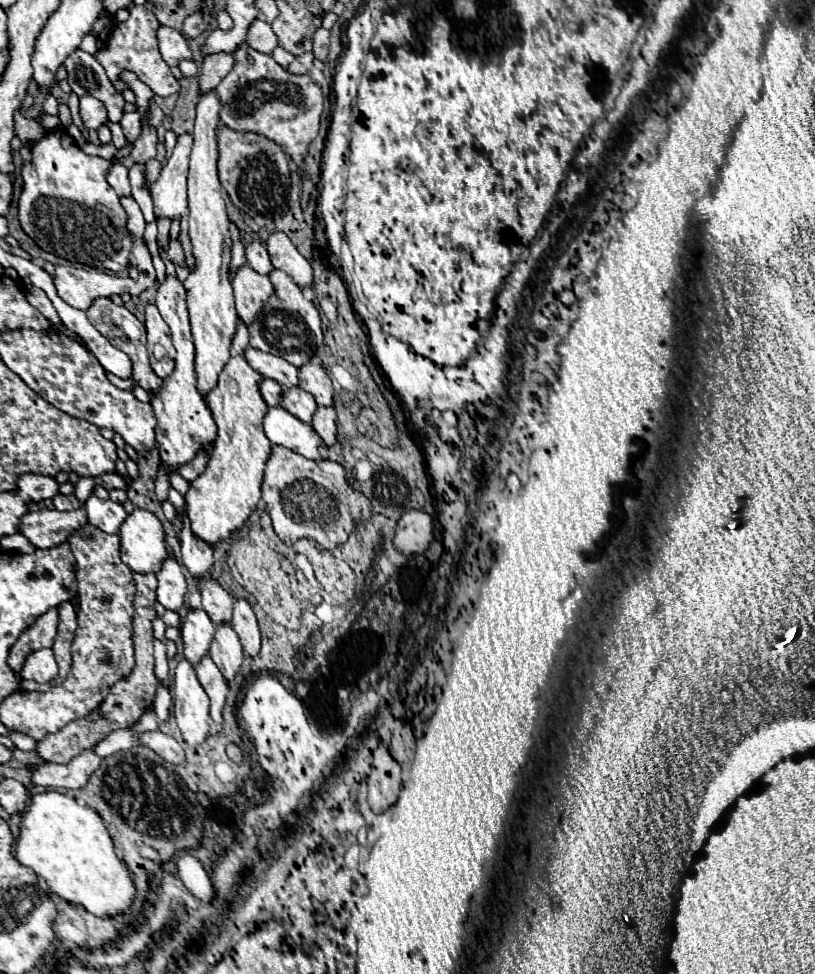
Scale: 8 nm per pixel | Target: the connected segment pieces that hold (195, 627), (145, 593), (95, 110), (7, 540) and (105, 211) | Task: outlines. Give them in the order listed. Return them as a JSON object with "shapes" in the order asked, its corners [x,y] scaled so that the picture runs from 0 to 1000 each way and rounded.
{"shapes":[[[[244,623],[244,625],[232,625],[232,631],[222,644],[225,652],[225,664],[227,664],[227,675],[242,683],[244,677],[256,668],[259,656],[264,652],[264,640],[259,640],[256,631]]],[[[163,590],[168,607],[166,607],[166,633],[163,633],[163,660],[166,660],[166,687],[146,701],[139,703],[139,707],[134,709],[134,714],[129,716],[129,720],[124,722],[124,726],[119,730],[114,730],[109,736],[97,738],[85,742],[82,746],[72,748],[70,753],[60,753],[55,755],[50,761],[45,761],[45,775],[53,781],[63,781],[63,783],[85,783],[92,775],[99,775],[102,771],[114,771],[117,765],[121,761],[126,761],[136,751],[144,748],[158,748],[163,746],[173,734],[188,726],[190,720],[190,707],[193,707],[193,695],[188,691],[190,687],[190,679],[188,679],[188,644],[185,638],[190,636],[190,605],[193,605],[193,594],[190,590]]],[[[109,98],[99,100],[97,114],[99,114],[99,124],[102,124],[107,134],[121,132],[131,124],[131,114],[129,114],[126,106],[117,100],[109,100]]],[[[18,547],[18,549],[11,549],[11,551],[4,551],[1,553],[1,562],[6,564],[13,564],[13,566],[21,566],[21,568],[40,568],[45,562],[26,547]]],[[[80,132],[63,134],[53,143],[38,149],[38,165],[28,167],[28,196],[23,200],[23,229],[26,235],[58,260],[65,260],[87,270],[102,270],[119,276],[134,276],[139,280],[158,274],[161,241],[153,235],[153,217],[144,198],[129,186],[129,176],[136,169],[124,161],[102,157]]]]}

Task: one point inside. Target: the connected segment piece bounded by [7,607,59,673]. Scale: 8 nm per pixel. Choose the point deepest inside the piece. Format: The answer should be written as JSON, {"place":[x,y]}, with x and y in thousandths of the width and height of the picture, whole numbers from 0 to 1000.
{"place":[50,650]}

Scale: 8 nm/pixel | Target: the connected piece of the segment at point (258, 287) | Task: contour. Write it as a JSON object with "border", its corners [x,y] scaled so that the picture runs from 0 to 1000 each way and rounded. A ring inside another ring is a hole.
{"border":[[[306,272],[291,276],[288,282],[288,309],[291,309],[291,323],[306,336],[323,315],[323,311],[335,301],[335,293],[328,282],[318,282]]]}

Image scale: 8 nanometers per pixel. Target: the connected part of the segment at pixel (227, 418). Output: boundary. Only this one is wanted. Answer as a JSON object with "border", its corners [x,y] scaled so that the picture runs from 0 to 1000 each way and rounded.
{"border":[[[288,364],[281,369],[266,395],[254,406],[254,416],[269,438],[269,447],[261,455],[252,484],[234,494],[227,514],[237,547],[259,560],[279,553],[283,545],[298,541],[320,514],[323,484],[333,467],[333,455],[323,443],[328,414],[318,403],[320,389],[323,387],[310,381],[296,364]]]}

